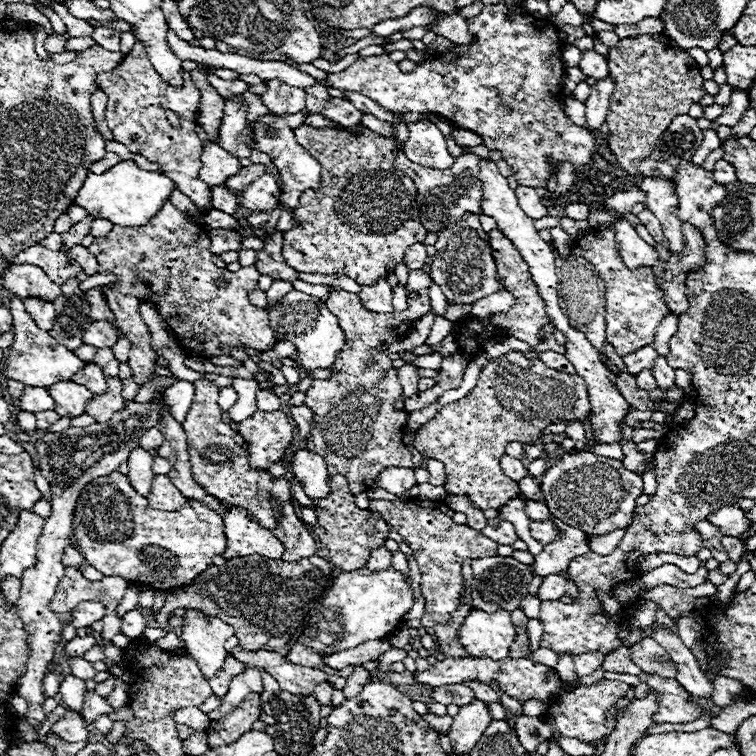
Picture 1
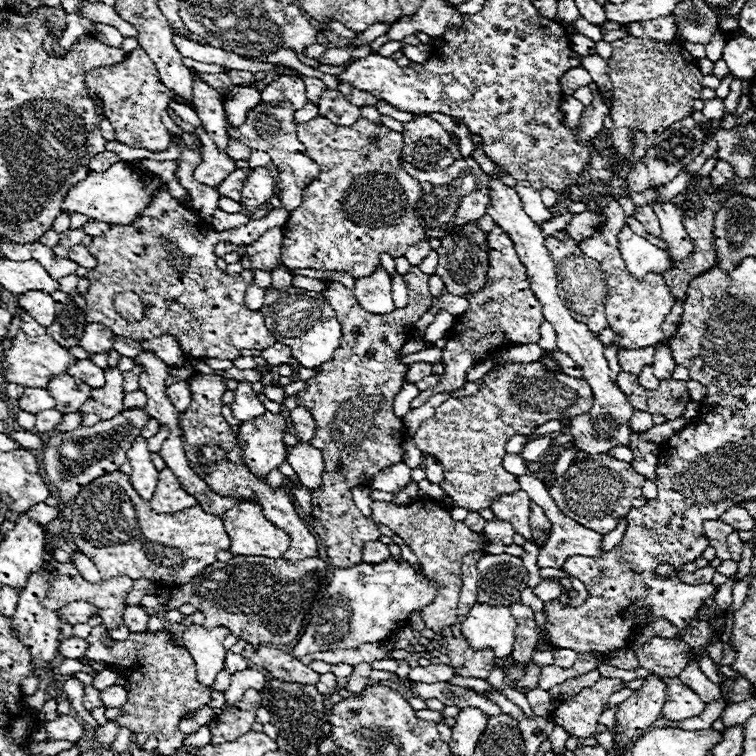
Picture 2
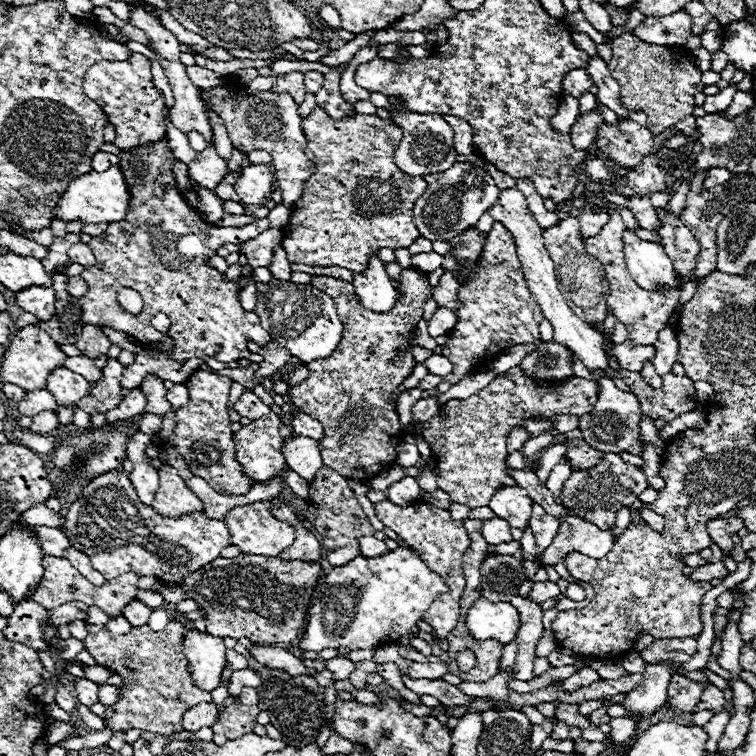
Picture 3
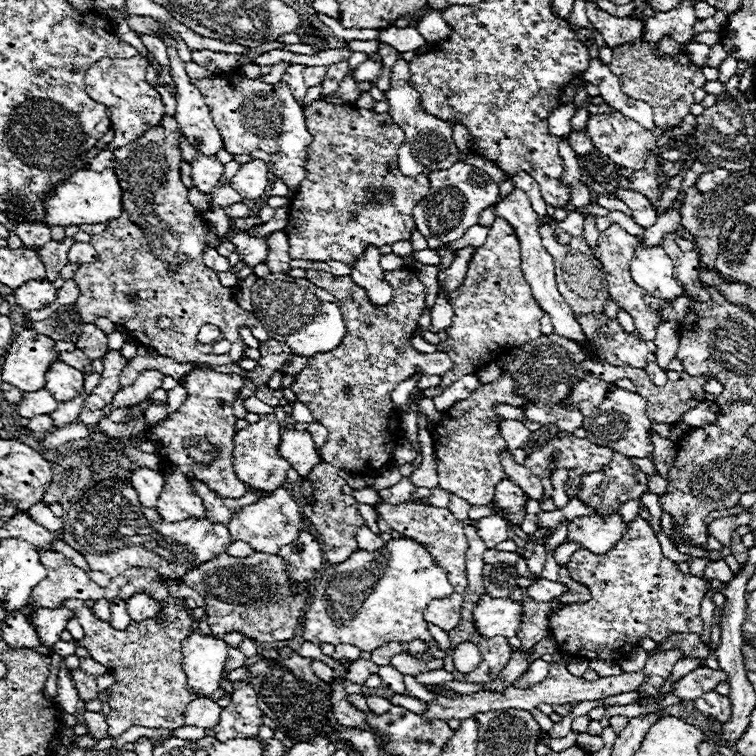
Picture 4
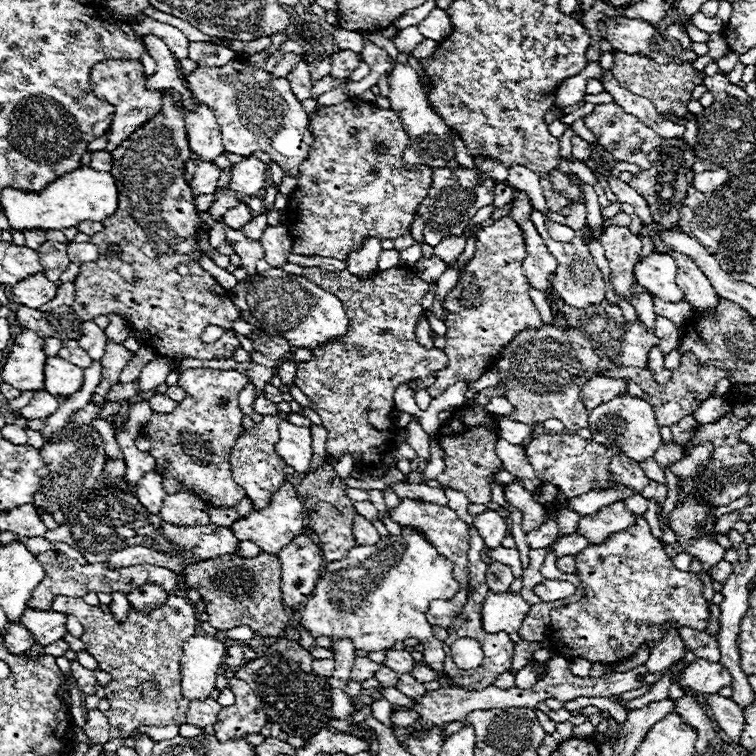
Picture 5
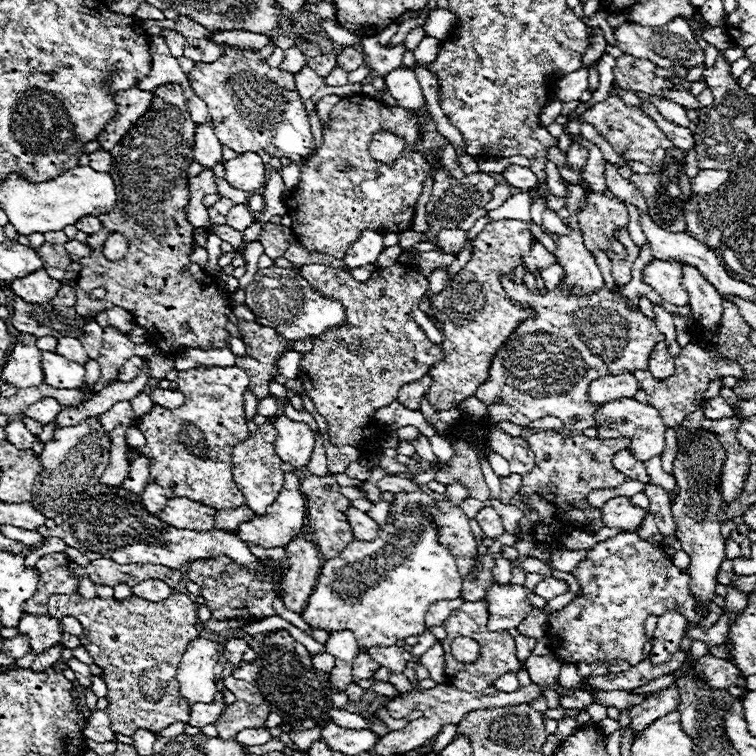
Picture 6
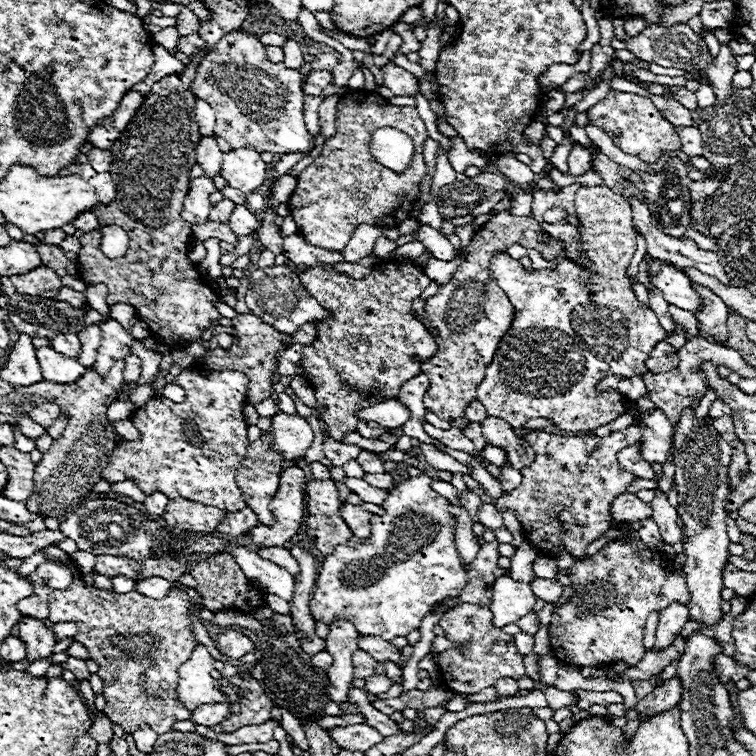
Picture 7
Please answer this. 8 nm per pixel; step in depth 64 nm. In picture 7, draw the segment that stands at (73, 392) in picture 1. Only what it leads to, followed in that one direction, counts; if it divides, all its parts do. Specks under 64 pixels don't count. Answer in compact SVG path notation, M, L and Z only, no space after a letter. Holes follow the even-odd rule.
M38 348L38 362L42 368L42 376L48 382L54 384L72 384L78 382L78 378L84 374L84 366L68 356L62 356L54 352L54 348Z

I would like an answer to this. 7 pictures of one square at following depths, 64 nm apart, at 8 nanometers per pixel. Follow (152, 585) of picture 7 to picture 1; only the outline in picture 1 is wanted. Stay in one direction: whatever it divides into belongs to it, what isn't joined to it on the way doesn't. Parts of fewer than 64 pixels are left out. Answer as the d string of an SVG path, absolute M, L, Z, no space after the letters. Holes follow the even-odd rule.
M130 610L122 616L122 634L126 634L128 638L138 638L146 628L146 618L140 610Z

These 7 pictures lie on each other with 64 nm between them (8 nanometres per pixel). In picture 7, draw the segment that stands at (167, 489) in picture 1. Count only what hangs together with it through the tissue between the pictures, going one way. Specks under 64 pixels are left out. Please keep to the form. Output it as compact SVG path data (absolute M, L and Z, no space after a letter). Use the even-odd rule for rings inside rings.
M174 498L168 502L166 512L162 514L162 520L170 528L178 530L190 530L190 532L214 532L216 526L222 522L222 516L226 512L214 508L190 502L186 498Z

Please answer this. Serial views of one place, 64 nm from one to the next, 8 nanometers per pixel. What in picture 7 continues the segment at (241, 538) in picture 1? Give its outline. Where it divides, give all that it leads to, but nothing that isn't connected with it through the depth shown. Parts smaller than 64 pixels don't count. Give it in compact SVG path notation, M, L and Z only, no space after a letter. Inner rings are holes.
M298 466L286 468L282 472L282 484L270 504L276 524L258 524L252 528L252 542L258 548L284 546L292 536L298 534L304 518L304 486L306 472Z

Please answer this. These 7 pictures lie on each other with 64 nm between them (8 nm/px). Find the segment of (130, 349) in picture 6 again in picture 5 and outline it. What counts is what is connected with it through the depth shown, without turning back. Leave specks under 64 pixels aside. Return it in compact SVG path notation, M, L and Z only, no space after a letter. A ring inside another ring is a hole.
M114 342L106 344L106 352L104 352L104 356L100 360L100 364L102 364L102 382L96 386L91 401L98 403L106 398L108 390L118 384L118 376L120 376L122 368L128 364L128 360L132 356L134 354L128 352L122 344L114 344Z

